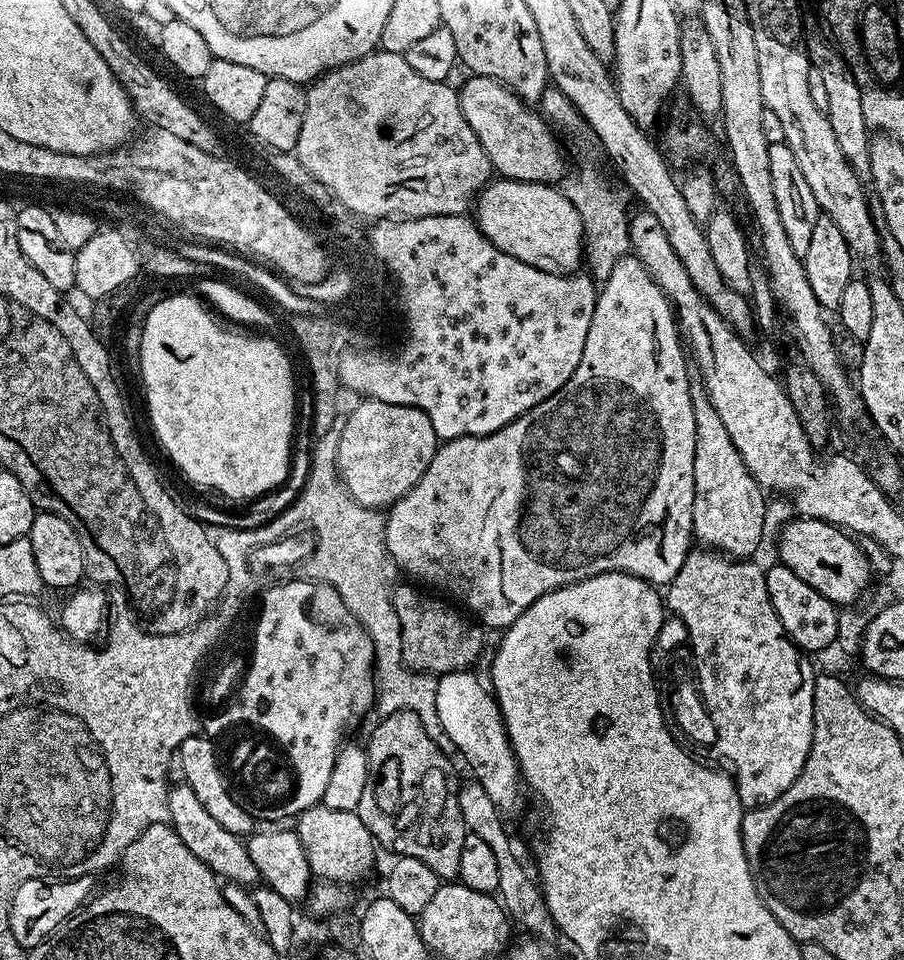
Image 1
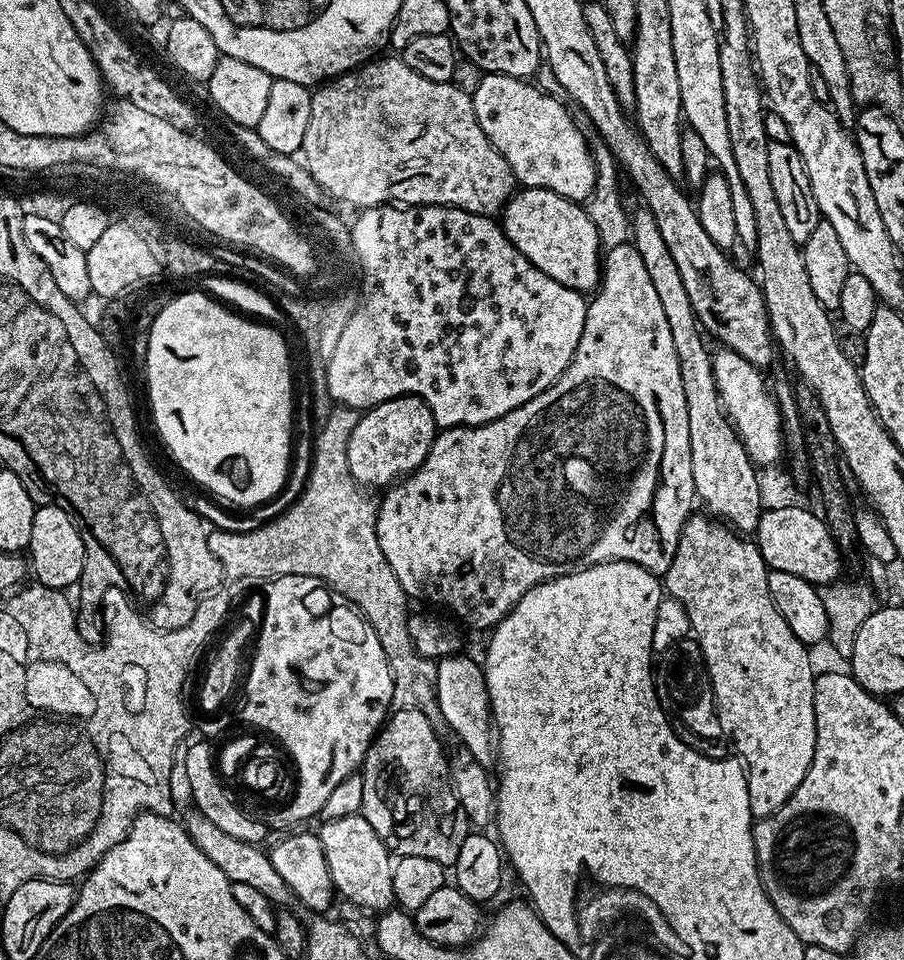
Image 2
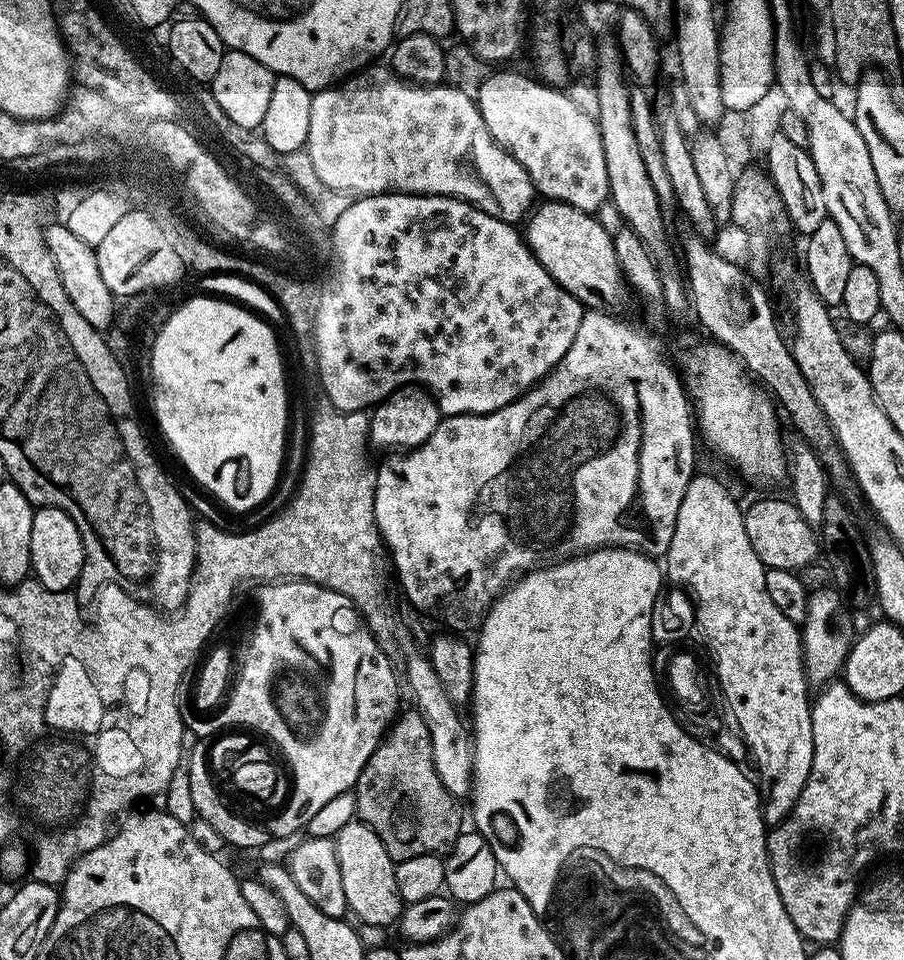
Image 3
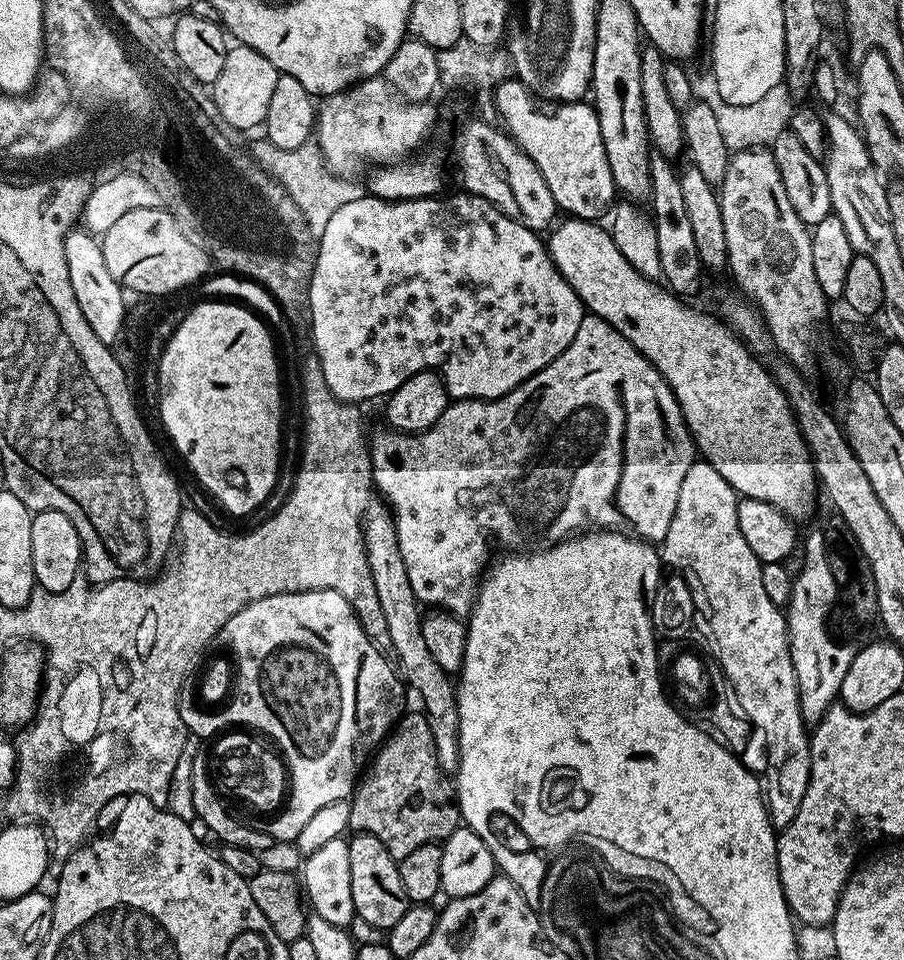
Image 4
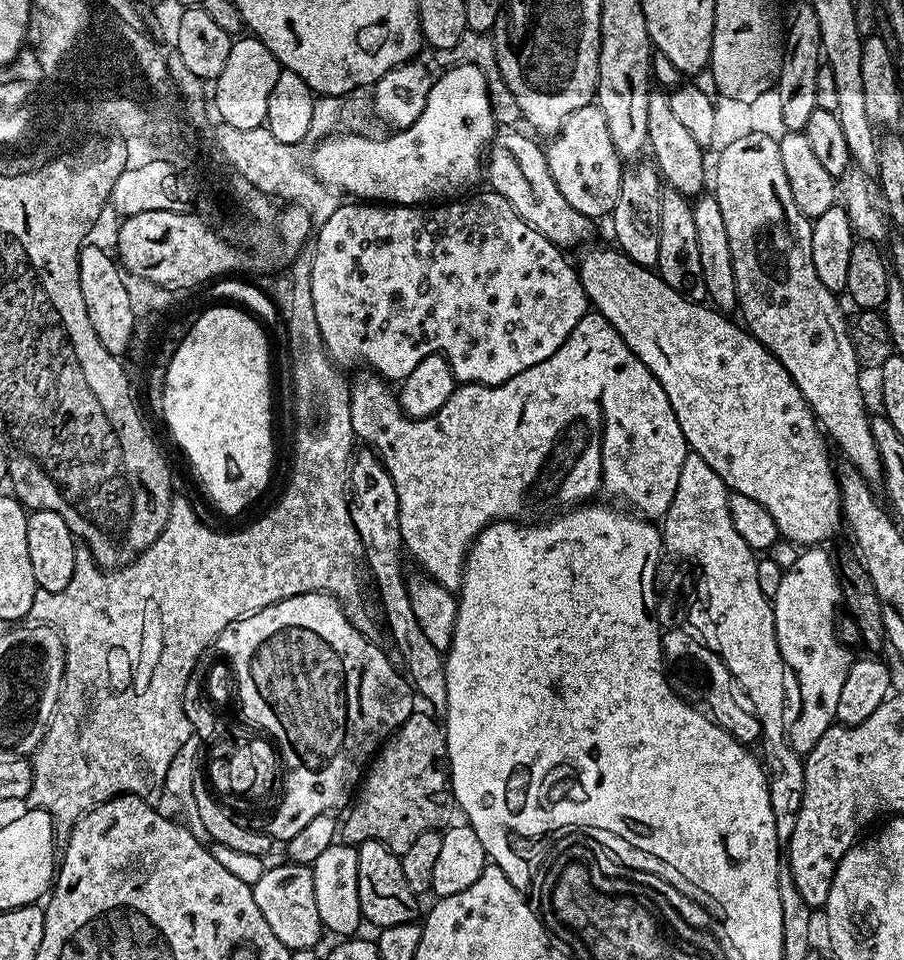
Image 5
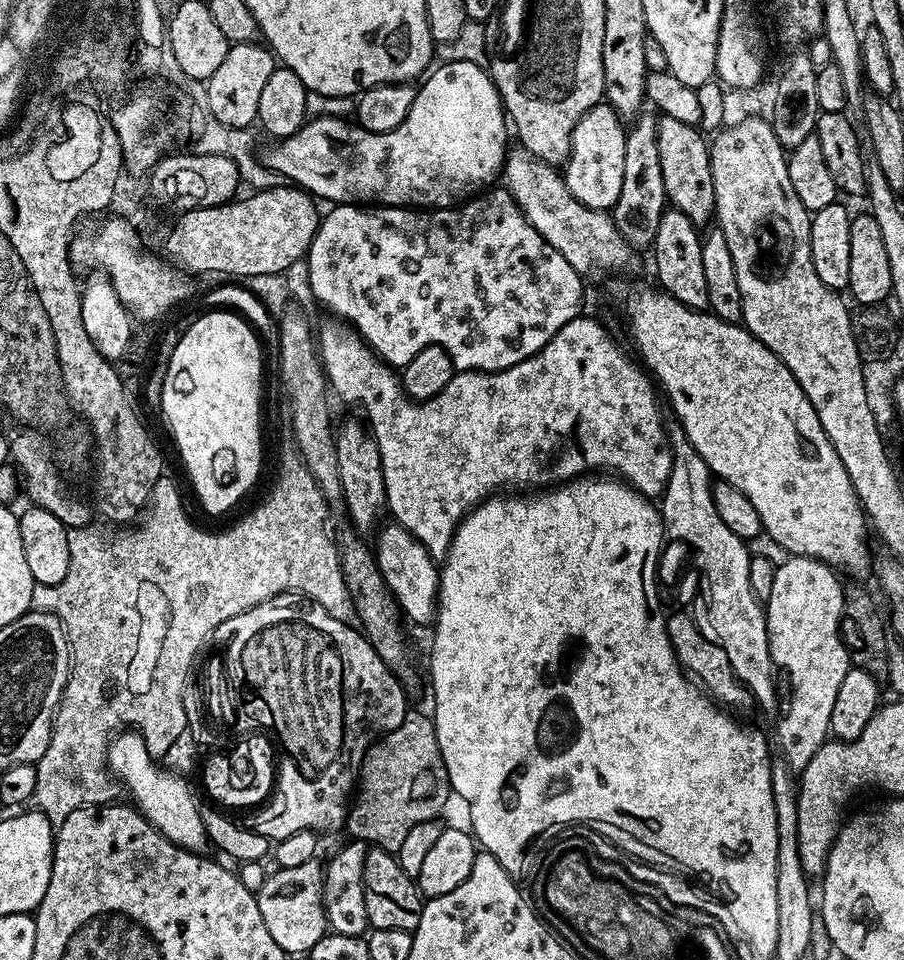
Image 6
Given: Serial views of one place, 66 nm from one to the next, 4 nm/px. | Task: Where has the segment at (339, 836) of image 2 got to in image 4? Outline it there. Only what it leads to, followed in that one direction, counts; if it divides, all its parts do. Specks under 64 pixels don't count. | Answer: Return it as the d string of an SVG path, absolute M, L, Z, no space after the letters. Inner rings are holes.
M368 832L353 835L348 840L350 852L350 887L354 893L354 910L357 917L372 928L387 930L399 922L410 906L406 886L402 886L400 865L394 857Z

